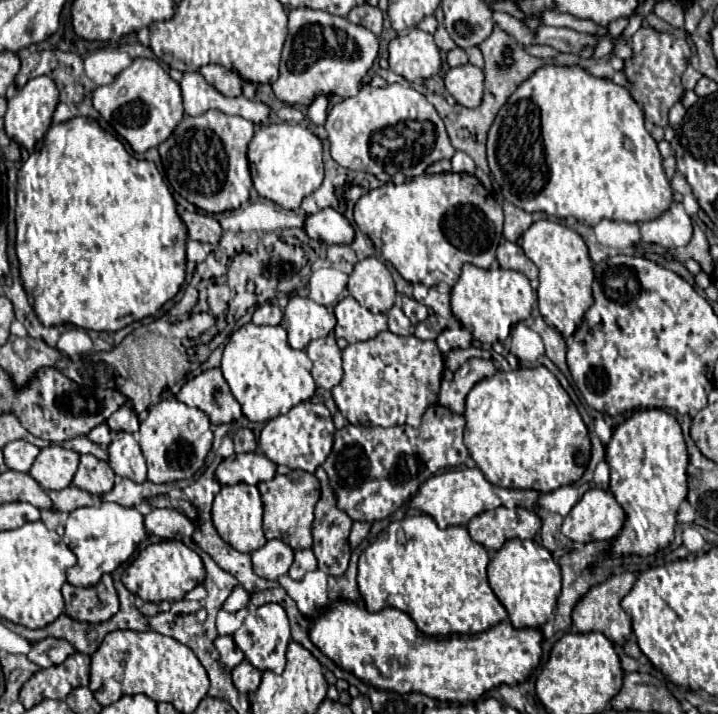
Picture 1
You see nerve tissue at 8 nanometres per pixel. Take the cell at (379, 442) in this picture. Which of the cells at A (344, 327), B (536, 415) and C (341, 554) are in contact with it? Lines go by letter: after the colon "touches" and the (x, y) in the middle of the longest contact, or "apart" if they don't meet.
A: apart
B: touches (463, 435)
C: touches (335, 495)

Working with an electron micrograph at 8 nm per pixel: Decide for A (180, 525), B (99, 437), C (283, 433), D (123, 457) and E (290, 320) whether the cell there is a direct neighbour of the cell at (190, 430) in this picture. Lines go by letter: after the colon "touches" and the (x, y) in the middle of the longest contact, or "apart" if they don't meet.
A: apart
B: apart
C: apart
D: touches (143, 456)
E: apart

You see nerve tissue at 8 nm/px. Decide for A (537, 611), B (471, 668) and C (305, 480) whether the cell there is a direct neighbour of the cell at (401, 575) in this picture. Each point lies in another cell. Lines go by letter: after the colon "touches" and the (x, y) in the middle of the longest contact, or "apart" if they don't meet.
A: touches (492, 588)
B: touches (422, 631)
C: apart

